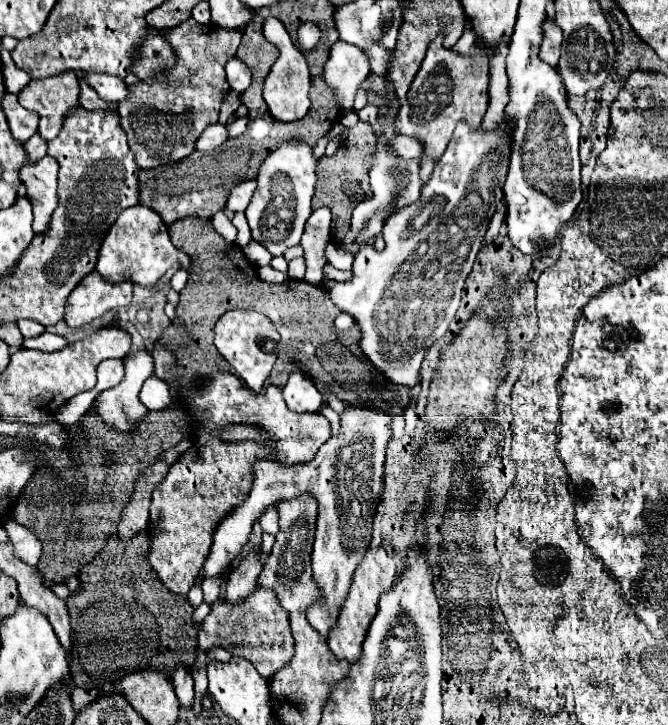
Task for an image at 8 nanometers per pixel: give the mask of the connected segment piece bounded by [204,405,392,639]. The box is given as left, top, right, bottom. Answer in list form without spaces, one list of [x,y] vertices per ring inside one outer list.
[[[348,407],[340,417],[340,431],[338,435],[332,435],[316,453],[316,457],[308,463],[300,463],[300,465],[282,465],[280,461],[272,461],[272,459],[260,459],[254,461],[256,469],[252,469],[252,489],[246,497],[244,503],[240,503],[238,507],[232,509],[232,513],[228,513],[216,527],[214,531],[214,543],[210,547],[210,555],[204,563],[204,577],[216,577],[220,575],[238,555],[238,549],[242,547],[242,543],[248,541],[252,523],[264,513],[266,507],[276,505],[282,499],[292,499],[300,493],[312,493],[318,499],[318,521],[316,521],[316,541],[314,541],[314,551],[312,551],[312,571],[314,571],[314,581],[320,589],[320,599],[316,603],[312,603],[306,611],[308,623],[324,637],[328,639],[330,631],[336,627],[338,623],[338,615],[342,609],[342,603],[348,597],[352,579],[354,579],[354,571],[358,569],[358,565],[362,563],[370,539],[372,539],[372,519],[376,515],[376,505],[380,503],[380,491],[384,487],[384,449],[386,443],[390,439],[390,423],[392,417],[384,415],[384,413],[376,413],[376,411],[368,411],[368,409],[356,409],[356,407]]]

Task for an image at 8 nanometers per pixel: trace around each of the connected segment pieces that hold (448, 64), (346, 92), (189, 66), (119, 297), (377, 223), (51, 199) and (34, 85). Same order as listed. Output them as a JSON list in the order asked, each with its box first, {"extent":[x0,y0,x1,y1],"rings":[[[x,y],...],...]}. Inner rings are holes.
[{"extent":[400,33,490,161],"rings":[[[440,33],[428,47],[428,53],[422,61],[422,67],[416,75],[416,79],[410,85],[408,99],[400,107],[400,133],[418,137],[424,143],[424,159],[438,161],[444,153],[456,123],[460,119],[472,123],[476,129],[488,109],[488,85],[490,85],[490,53],[488,49],[476,41],[474,43],[474,55],[462,55],[454,49],[448,49],[442,45],[446,39],[446,33]]]},{"extent":[324,41,368,111],"rings":[[[336,41],[330,49],[330,57],[324,63],[324,83],[334,91],[340,111],[350,111],[360,91],[360,85],[368,77],[368,57],[354,45]]]},{"extent":[118,19,242,169],"rings":[[[194,19],[164,31],[164,35],[176,49],[178,65],[164,77],[156,77],[156,81],[134,83],[132,97],[118,105],[120,125],[128,135],[130,151],[140,169],[152,169],[188,157],[202,131],[218,121],[222,99],[230,91],[224,65],[236,55],[242,41],[240,31],[226,31],[214,23],[200,25]]]},{"extent":[64,271,132,327],"rings":[[[92,271],[68,297],[68,309],[64,321],[70,327],[82,327],[92,319],[104,315],[110,309],[130,305],[132,283],[110,285],[96,271]]]},{"extent":[336,135,422,255],"rings":[[[378,135],[378,143],[370,155],[372,167],[370,167],[370,187],[372,187],[372,197],[368,201],[362,201],[354,207],[352,211],[352,223],[350,229],[346,233],[346,237],[336,243],[338,249],[356,255],[360,251],[362,245],[366,245],[366,241],[372,241],[374,237],[382,235],[382,227],[384,221],[398,209],[404,209],[412,203],[416,203],[416,199],[420,199],[422,193],[422,181],[420,181],[420,161],[418,159],[404,159],[398,157],[396,151],[388,145],[386,135]]]},{"extent":[20,155,58,235],"rings":[[[46,155],[38,163],[20,169],[20,179],[28,189],[28,199],[32,201],[34,235],[46,235],[52,213],[58,205],[58,162],[54,157]]]},{"extent":[18,71,78,141],"rings":[[[74,71],[60,73],[48,79],[30,81],[20,93],[18,101],[22,107],[40,115],[40,135],[52,141],[62,127],[64,115],[78,105],[78,77]]]}]

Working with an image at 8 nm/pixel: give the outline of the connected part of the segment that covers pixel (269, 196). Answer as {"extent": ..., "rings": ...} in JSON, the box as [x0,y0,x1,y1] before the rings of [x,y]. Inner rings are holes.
{"extent":[246,139,316,255],"rings":[[[290,139],[282,143],[258,171],[258,187],[246,209],[246,219],[252,229],[252,239],[264,245],[272,255],[282,255],[288,247],[300,243],[306,219],[312,213],[310,199],[316,183],[316,161],[312,157],[312,145]],[[292,243],[292,245],[290,245]]]}

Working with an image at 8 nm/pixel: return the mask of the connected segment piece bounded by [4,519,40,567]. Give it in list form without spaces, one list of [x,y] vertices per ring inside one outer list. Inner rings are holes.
[[[8,519],[4,523],[4,529],[14,545],[16,557],[34,567],[36,561],[40,559],[40,541],[36,541],[36,535],[30,529],[26,529],[24,525],[16,523],[14,519]]]

